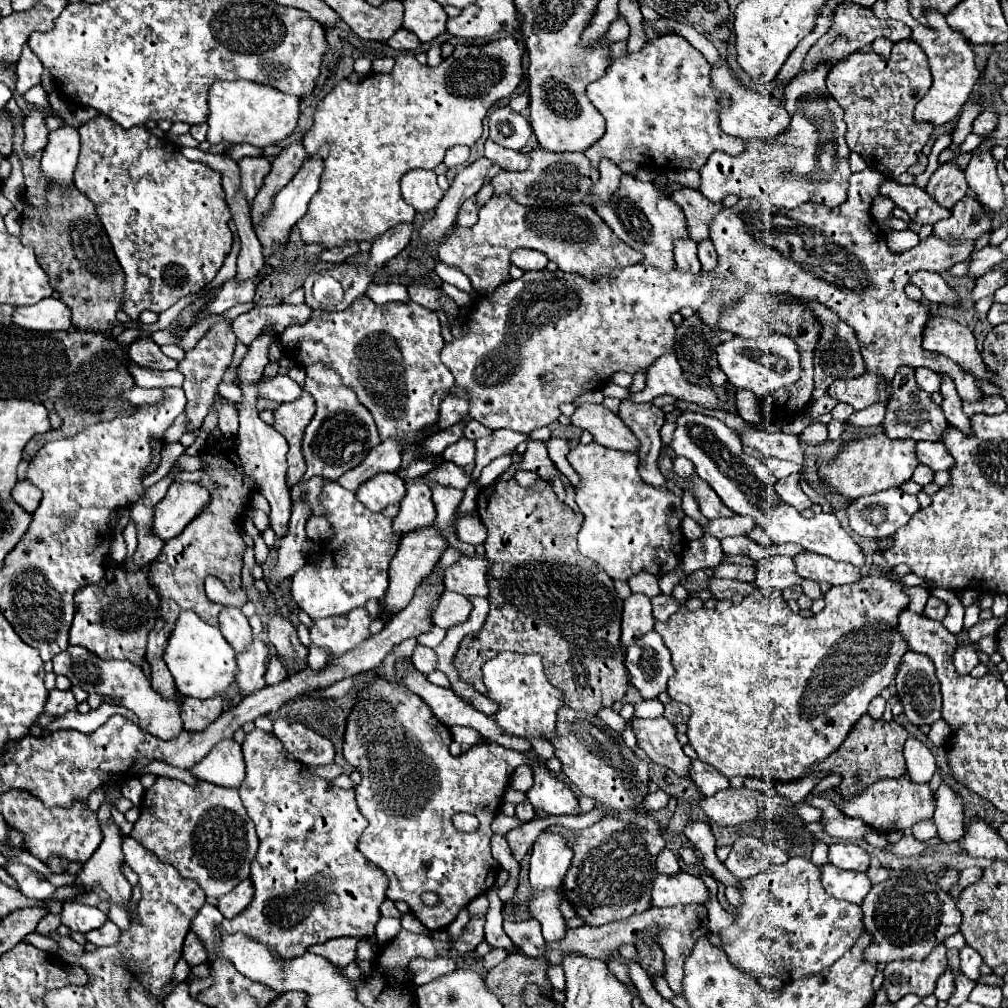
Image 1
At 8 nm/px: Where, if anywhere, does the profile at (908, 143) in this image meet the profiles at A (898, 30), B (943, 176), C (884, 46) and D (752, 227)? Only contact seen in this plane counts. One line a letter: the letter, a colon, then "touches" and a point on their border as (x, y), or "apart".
A: touches (902, 39)
B: apart
C: touches (880, 53)
D: touches (877, 171)

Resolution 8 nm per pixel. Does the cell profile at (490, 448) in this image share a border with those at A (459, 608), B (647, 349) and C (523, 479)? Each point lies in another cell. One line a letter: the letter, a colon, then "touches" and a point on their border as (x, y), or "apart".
A: apart
B: touches (511, 429)
C: apart

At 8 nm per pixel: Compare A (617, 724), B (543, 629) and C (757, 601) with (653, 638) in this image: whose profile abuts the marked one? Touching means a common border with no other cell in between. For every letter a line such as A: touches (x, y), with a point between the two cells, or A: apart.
A: apart
B: touches (626, 666)
C: touches (670, 655)

